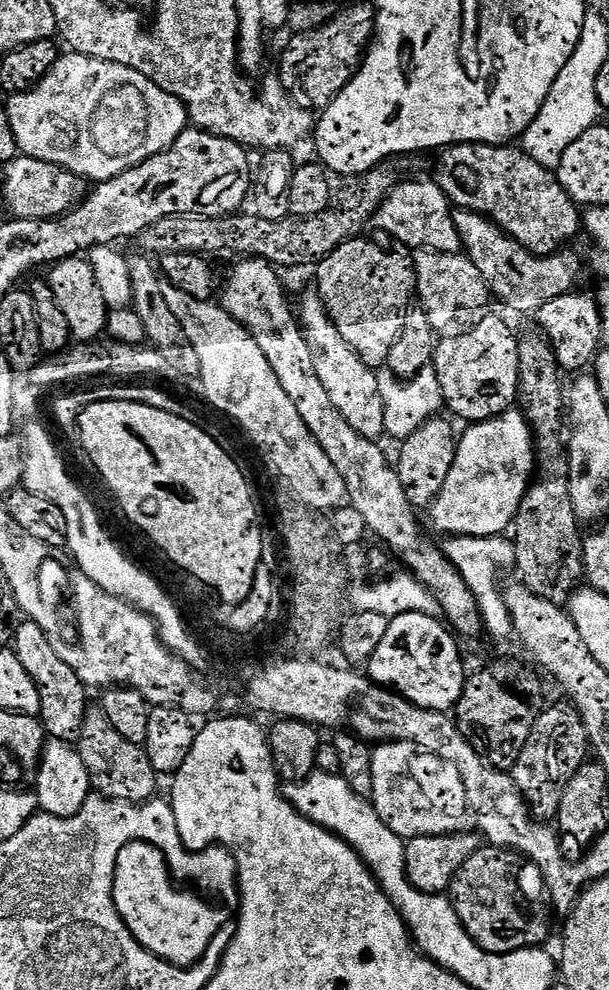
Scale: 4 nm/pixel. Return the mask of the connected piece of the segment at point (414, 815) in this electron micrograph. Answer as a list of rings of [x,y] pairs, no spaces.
[[[395,739],[391,742],[380,742],[375,745],[376,749],[371,749],[370,755],[372,757],[372,780],[373,788],[370,795],[370,803],[380,816],[380,821],[388,827],[393,834],[401,838],[411,838],[413,836],[450,836],[453,834],[460,834],[465,831],[464,828],[470,824],[470,814],[468,818],[468,804],[470,808],[470,795],[466,792],[462,780],[459,777],[458,770],[450,763],[443,755],[435,752],[430,752],[419,745],[413,743],[411,740]]]

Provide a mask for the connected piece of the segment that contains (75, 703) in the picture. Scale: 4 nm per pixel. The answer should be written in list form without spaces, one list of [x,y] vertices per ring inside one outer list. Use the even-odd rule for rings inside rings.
[[[24,622],[16,632],[14,651],[18,662],[26,668],[26,674],[34,678],[40,691],[38,716],[44,725],[45,733],[57,741],[64,742],[79,733],[84,721],[86,703],[84,704],[84,684],[80,681],[79,674],[56,653],[55,646],[56,644],[35,623]]]

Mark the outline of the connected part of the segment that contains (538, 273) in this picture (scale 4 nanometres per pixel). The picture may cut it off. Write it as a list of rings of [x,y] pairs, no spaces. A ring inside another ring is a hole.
[[[453,211],[452,222],[456,226],[457,235],[460,236],[463,251],[470,258],[470,262],[474,262],[474,266],[478,266],[478,274],[482,274],[482,278],[488,284],[489,293],[495,299],[497,296],[502,303],[509,304],[514,311],[534,314],[544,303],[550,302],[551,299],[558,298],[560,295],[571,293],[577,287],[575,284],[576,279],[580,276],[580,260],[568,252],[569,250],[551,256],[536,256],[512,237],[505,235],[488,217],[480,216],[477,212]]]

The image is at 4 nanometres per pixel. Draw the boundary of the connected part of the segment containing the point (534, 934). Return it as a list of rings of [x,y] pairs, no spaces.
[[[483,846],[484,848],[477,847],[470,853],[462,862],[462,866],[454,874],[452,879],[452,887],[450,889],[450,899],[454,910],[457,912],[458,918],[461,920],[462,927],[465,928],[468,933],[468,938],[472,940],[473,945],[482,951],[494,952],[498,955],[505,955],[510,951],[520,951],[523,948],[535,948],[537,946],[544,946],[548,943],[548,912],[544,909],[546,906],[546,887],[545,878],[540,874],[534,874],[531,876],[530,873],[524,872],[520,876],[520,858],[522,859],[521,853],[516,850],[509,850],[507,847],[493,847]]]

